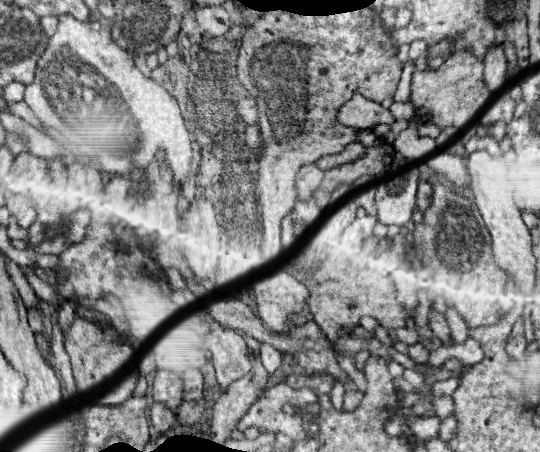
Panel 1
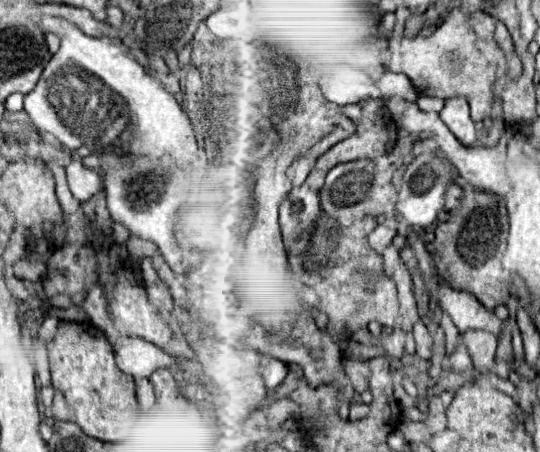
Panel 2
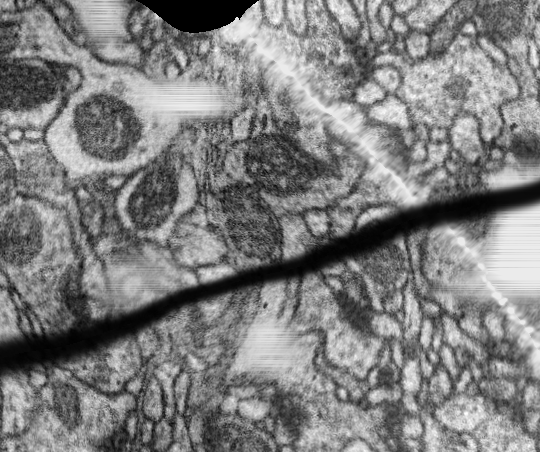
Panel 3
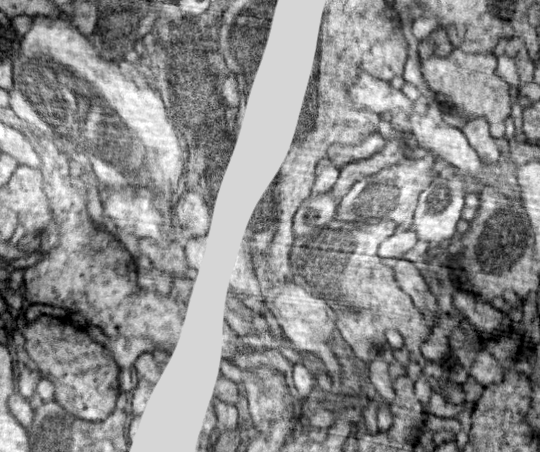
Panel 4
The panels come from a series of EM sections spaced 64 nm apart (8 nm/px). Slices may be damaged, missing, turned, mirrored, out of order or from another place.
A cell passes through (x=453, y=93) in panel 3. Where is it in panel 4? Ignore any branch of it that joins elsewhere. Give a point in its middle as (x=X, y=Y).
(x=470, y=89)

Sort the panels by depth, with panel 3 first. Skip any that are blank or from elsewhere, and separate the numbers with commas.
3, 2, 1, 4

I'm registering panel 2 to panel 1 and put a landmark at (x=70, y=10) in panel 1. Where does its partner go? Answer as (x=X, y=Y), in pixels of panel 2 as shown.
(x=77, y=24)

